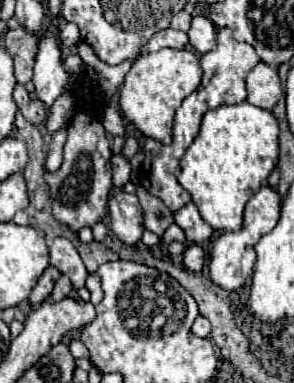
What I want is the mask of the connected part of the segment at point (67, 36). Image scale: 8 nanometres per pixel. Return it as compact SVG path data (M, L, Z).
M68 22L62 30L60 30L60 40L64 46L70 46L74 48L76 42L80 40L80 34L78 34L78 26L74 22Z

